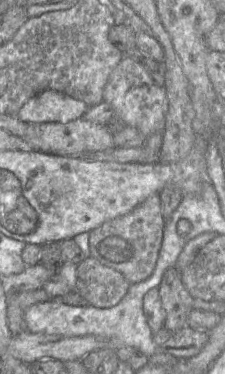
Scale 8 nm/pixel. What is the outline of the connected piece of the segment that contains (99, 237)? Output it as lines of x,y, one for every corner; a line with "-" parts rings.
152,194
130,213
106,221
90,231
90,256
120,272
131,285
142,282
152,275
156,267
162,246
164,223
160,194

